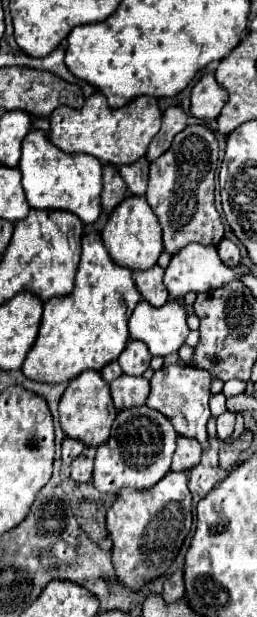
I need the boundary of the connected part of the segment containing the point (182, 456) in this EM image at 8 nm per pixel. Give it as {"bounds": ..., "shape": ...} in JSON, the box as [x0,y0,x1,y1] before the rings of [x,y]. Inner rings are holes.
{"bounds":[172,437,202,471],"shape":[[[180,437],[172,459],[172,471],[190,471],[200,463],[200,455],[202,455],[202,447],[196,439]]]}

